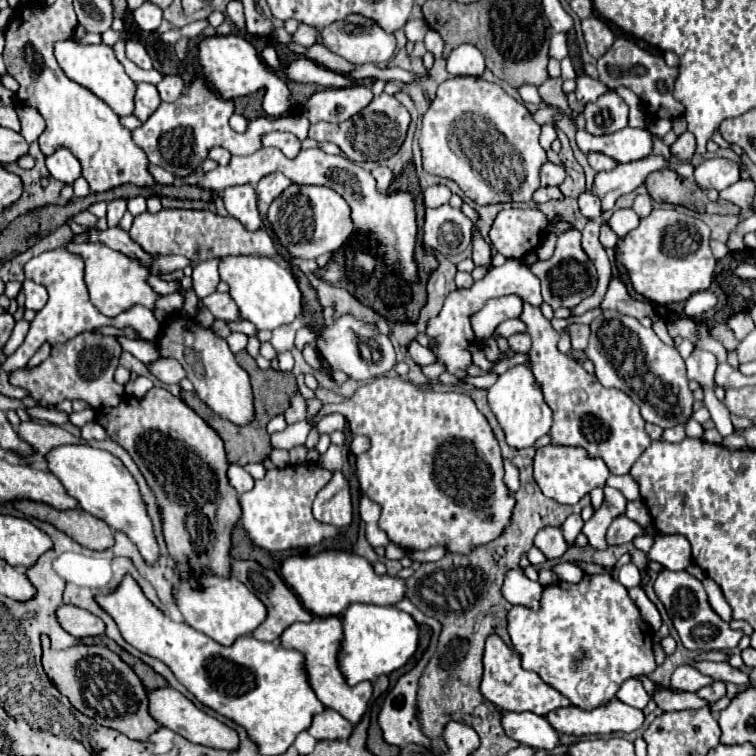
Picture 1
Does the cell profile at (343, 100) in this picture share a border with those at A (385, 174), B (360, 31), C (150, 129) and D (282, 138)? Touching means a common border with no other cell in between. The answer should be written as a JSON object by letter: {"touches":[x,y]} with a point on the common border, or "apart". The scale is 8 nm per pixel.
{"A":"apart","B":"apart","C":{"touches":[306,117]},"D":"apart"}

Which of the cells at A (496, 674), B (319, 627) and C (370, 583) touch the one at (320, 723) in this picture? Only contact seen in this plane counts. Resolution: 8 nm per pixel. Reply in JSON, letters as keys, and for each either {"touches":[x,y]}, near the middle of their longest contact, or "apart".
{"A":"apart","B":{"touches":[340,714]},"C":"apart"}

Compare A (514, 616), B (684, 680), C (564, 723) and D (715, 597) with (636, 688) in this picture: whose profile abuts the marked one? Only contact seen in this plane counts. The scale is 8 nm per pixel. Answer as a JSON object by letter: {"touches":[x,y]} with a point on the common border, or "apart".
{"A":{"touches":[623,683]},"B":"apart","C":{"touches":[627,704]},"D":"apart"}

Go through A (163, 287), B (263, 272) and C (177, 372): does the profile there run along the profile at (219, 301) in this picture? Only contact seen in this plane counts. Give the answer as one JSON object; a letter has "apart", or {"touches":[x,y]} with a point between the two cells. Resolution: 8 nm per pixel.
{"A":"apart","B":{"touches":[236,305]},"C":"apart"}

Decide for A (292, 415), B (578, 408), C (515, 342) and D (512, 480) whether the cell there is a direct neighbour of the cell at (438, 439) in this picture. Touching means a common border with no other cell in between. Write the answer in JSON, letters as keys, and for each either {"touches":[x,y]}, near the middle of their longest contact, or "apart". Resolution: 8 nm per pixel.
{"A":{"touches":[297,421]},"B":"apart","C":"apart","D":{"touches":[503,478]}}

